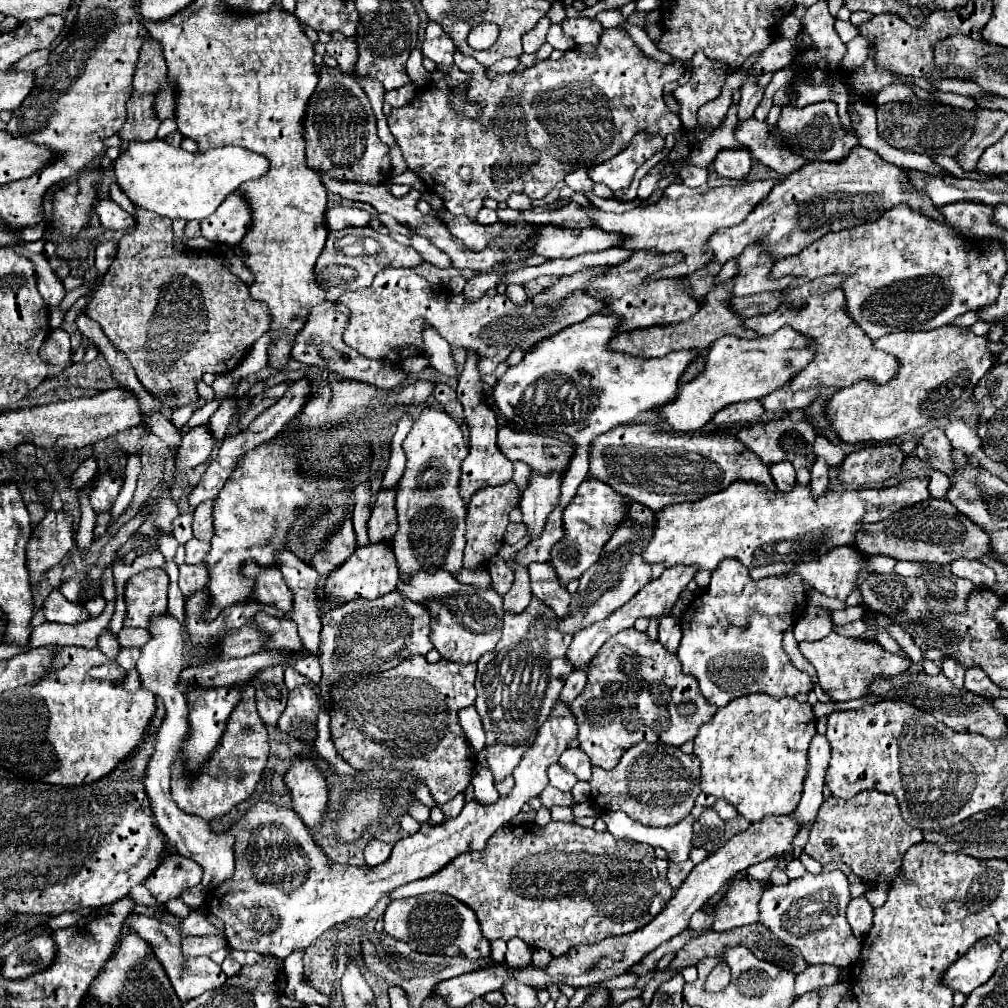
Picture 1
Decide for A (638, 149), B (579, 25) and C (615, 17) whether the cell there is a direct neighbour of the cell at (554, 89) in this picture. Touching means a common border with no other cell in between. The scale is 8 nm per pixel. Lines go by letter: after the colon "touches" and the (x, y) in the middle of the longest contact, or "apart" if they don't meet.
A: touches (628, 144)
B: touches (591, 44)
C: touches (612, 27)

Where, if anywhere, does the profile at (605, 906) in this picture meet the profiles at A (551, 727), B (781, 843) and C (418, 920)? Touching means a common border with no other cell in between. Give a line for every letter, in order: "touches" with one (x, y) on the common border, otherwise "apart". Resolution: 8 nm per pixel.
A: touches (448, 862)
B: touches (618, 935)
C: touches (453, 898)

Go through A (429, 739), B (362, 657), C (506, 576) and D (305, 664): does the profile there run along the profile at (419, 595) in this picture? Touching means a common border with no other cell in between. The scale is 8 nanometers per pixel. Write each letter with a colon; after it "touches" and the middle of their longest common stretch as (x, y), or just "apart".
A: touches (457, 663)
B: touches (425, 606)
C: touches (496, 592)
D: apart

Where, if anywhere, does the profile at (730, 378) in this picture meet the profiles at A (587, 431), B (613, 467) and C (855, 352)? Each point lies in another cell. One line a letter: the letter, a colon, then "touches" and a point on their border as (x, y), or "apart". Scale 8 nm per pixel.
A: touches (670, 401)
B: touches (680, 432)
C: touches (801, 334)

